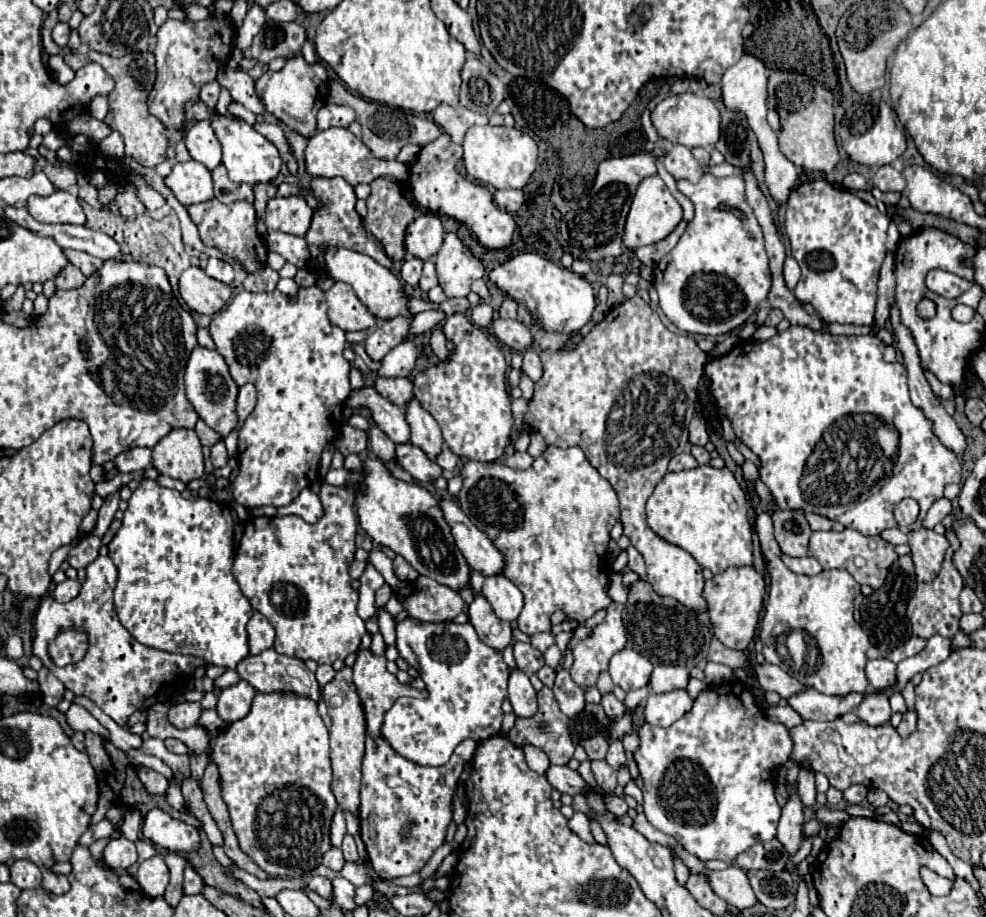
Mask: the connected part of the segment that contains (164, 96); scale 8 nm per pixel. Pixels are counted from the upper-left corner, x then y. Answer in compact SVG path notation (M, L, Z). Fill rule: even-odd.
M207 17L205 21L191 23L167 19L157 31L155 59L157 59L157 81L149 93L149 111L159 117L171 131L181 127L181 107L193 103L199 97L203 83L213 81L219 67L229 61L233 49L233 23L225 17Z

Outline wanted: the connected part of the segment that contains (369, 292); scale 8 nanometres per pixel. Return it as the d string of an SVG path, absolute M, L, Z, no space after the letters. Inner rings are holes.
M321 245L319 247L323 257L325 257L325 265L327 265L327 273L329 277L333 277L335 281L343 281L349 283L357 297L365 303L365 307L369 307L369 311L375 317L381 319L393 319L397 315L409 315L407 311L407 295L403 293L399 279L383 265L379 265L375 259L371 259L369 255L357 253L353 249L345 249L345 247L333 247L333 245Z

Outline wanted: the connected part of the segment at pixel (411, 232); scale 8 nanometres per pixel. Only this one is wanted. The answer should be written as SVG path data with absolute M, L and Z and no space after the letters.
M425 213L425 215L419 215L407 227L405 249L407 249L407 253L415 255L417 259L427 261L441 249L443 237L445 237L445 229L443 229L439 217L433 213Z

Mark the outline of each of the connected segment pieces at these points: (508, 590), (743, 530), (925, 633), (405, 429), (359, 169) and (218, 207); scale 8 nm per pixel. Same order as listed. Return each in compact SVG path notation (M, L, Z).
M505 575L485 577L481 593L499 619L515 621L519 617L523 609L523 593Z
M703 465L667 473L647 501L647 523L657 537L685 549L701 567L711 569L713 573L753 563L753 535L747 517L747 499L727 467L713 469Z
M937 524L934 530L940 534L945 534L949 541L949 548L945 553L939 575L931 583L917 583L917 591L911 597L907 605L907 617L913 627L913 635L921 639L929 639L931 635L939 633L943 637L953 637L959 631L959 619L961 619L961 605L959 605L959 593L963 589L963 579L959 571L953 567L952 557L954 552L959 548L960 543L953 531L948 531L941 524Z
M365 387L361 391L351 393L347 397L347 405L351 405L351 407L361 407L361 405L371 407L371 411L373 411L371 417L387 433L387 437L393 443L409 443L411 429L409 429L409 423L405 419L403 409L389 403L387 399L383 399L373 387Z
M329 127L309 137L309 143L305 149L305 171L311 177L343 177L351 185L371 183L377 177L395 177L397 181L407 181L409 177L407 165L399 161L383 161L373 157L367 145L363 145L363 141L345 127Z
M209 199L205 203L191 205L187 211L191 215L191 221L199 229L201 241L207 247L217 247L223 253L237 257L241 263L245 263L247 273L257 271L257 269L261 269L265 265L267 249L265 249L261 237L257 235L257 229L255 229L255 209L253 209L251 203L237 201L237 203L231 203L231 205L223 205L223 203L217 203L217 199Z

